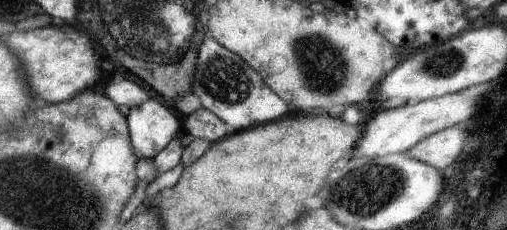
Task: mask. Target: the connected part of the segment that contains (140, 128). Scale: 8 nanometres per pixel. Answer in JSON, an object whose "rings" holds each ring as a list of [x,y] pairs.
{"rings":[[[153,98],[133,106],[127,121],[130,122],[135,153],[139,159],[153,159],[157,156],[174,139],[181,127],[179,119]]]}

